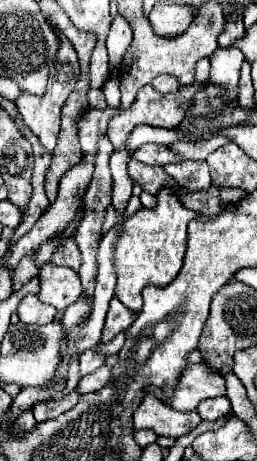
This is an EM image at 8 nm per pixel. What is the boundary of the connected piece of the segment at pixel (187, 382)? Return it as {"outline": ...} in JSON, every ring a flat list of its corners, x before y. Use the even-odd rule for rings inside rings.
{"outline":[[198,363,188,365,182,371,174,389,174,395,166,395,160,387,148,387,146,391,154,397,160,397,164,403,178,411,192,411,198,407,200,401,208,397,226,395,226,381,220,373,208,371,202,363]]}

